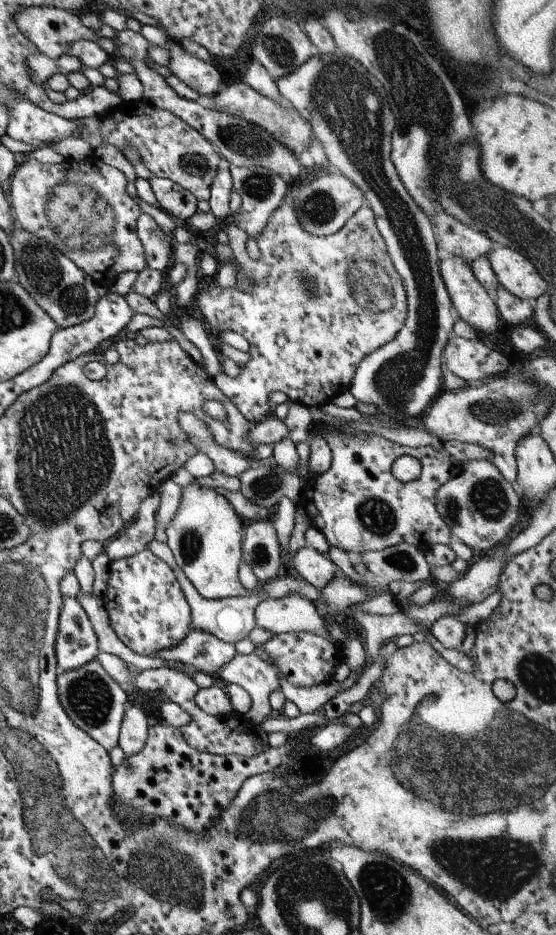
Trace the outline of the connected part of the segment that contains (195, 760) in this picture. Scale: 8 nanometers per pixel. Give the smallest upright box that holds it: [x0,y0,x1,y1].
[110,722,290,836]

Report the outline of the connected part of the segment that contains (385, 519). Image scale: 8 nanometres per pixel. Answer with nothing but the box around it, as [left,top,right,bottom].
[299,431,459,555]

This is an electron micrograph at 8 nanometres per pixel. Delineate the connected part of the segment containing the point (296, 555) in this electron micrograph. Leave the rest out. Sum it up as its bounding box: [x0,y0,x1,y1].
[290,545,337,591]

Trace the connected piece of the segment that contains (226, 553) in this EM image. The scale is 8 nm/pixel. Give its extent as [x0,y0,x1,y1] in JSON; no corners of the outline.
[164,479,248,599]

